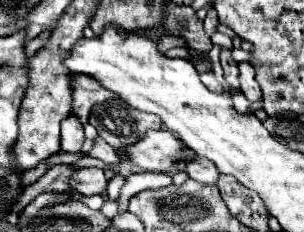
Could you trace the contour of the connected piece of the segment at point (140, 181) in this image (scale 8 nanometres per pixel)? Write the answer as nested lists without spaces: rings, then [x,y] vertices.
[[[134,173],[130,177],[126,177],[126,183],[120,189],[118,195],[118,213],[124,213],[130,197],[134,197],[134,193],[146,191],[146,189],[160,189],[172,185],[172,177],[168,173]]]

